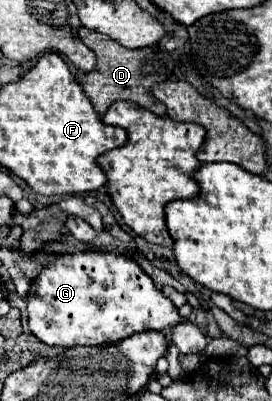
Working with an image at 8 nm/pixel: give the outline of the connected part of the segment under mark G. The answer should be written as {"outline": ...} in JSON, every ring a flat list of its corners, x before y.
{"outline":[[102,249,50,255,50,263,30,283,26,303,30,331,42,343,56,347,104,345,148,329,172,329,186,321,136,261]]}

